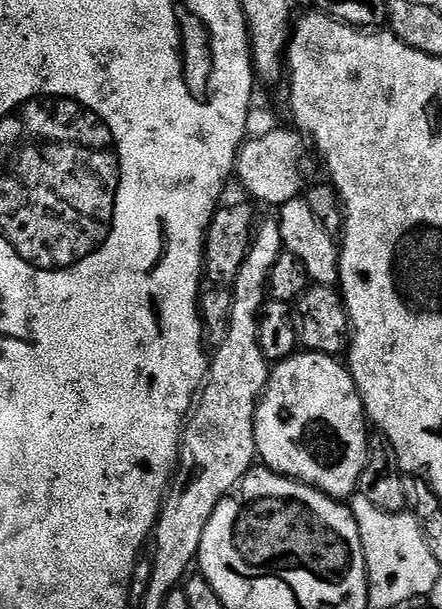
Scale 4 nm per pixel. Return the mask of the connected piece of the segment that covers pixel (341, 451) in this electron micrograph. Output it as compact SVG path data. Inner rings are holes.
M302 350L288 357L287 360L277 361L277 363L273 365L270 380L266 383L266 388L262 392L262 399L259 400L258 409L254 415L254 433L256 434L256 446L258 447L257 459L261 461L265 467L269 468L271 472L277 472L280 476L288 476L290 479L298 481L299 484L308 484L312 488L317 488L318 491L322 492L325 496L333 496L335 500L345 501L358 492L360 476L364 474L366 459L370 456L371 437L369 435L366 436L366 428L368 429L366 411L362 405L358 387L352 378L349 367L347 367L341 359L325 356L319 352L307 352Z

